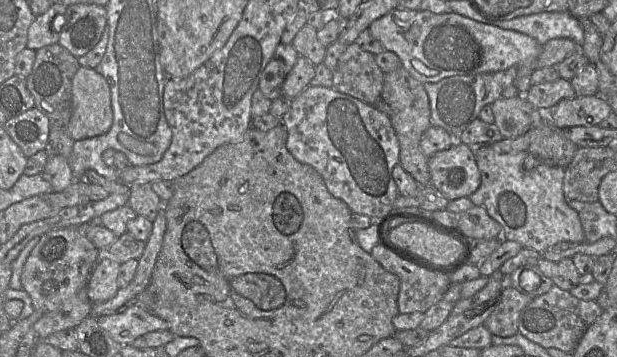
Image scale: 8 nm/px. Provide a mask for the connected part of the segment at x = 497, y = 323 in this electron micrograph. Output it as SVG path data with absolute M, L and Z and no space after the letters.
M505 286L500 293L496 307L483 325L493 335L501 337L516 335L519 332L519 315L533 298L510 286Z

